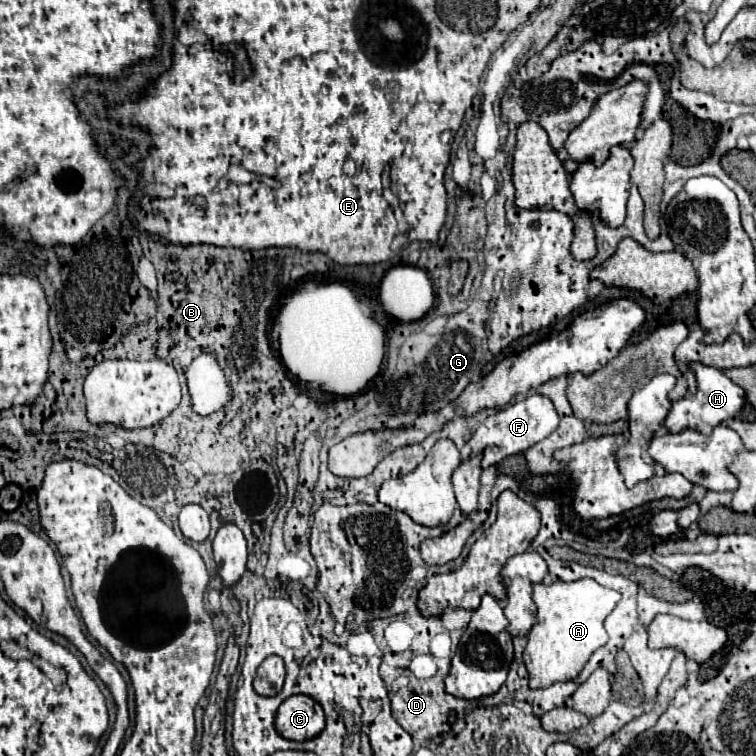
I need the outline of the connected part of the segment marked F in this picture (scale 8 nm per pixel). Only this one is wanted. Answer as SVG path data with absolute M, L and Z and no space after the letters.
M533 394L533 396L525 398L523 402L515 402L515 404L507 406L495 414L487 416L479 424L479 428L471 432L471 438L467 440L467 444L471 446L473 456L481 454L481 458L483 458L481 466L487 468L487 466L499 464L507 456L521 454L527 448L531 448L533 444L551 436L557 430L557 424L559 424L559 418L557 418L557 412L555 412L551 400L545 396Z

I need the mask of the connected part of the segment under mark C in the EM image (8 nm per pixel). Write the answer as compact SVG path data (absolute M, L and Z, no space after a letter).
M297 694L287 698L279 706L275 716L275 728L287 740L305 742L315 738L325 728L325 716L321 706L313 698Z

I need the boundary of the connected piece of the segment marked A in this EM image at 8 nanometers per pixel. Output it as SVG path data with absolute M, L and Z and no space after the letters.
M591 578L577 582L533 584L533 602L537 606L537 624L529 632L523 660L529 672L531 688L547 688L555 682L575 680L591 654L607 642L603 620L621 600L621 594L597 584Z

